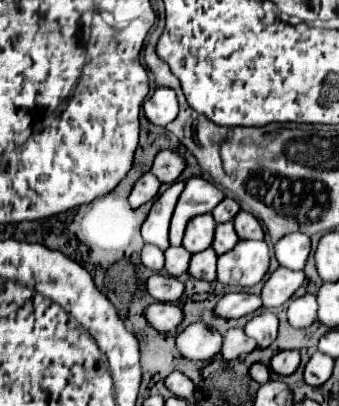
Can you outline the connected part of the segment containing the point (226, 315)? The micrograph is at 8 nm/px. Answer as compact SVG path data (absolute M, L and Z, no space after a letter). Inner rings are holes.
M228 293L216 303L214 315L220 317L220 319L238 319L238 317L244 317L244 315L252 315L260 307L262 307L262 301L256 295Z

